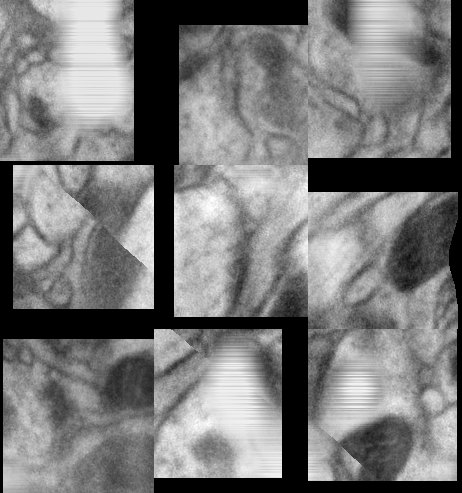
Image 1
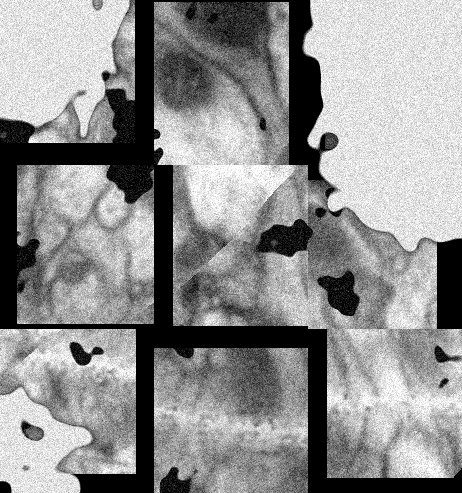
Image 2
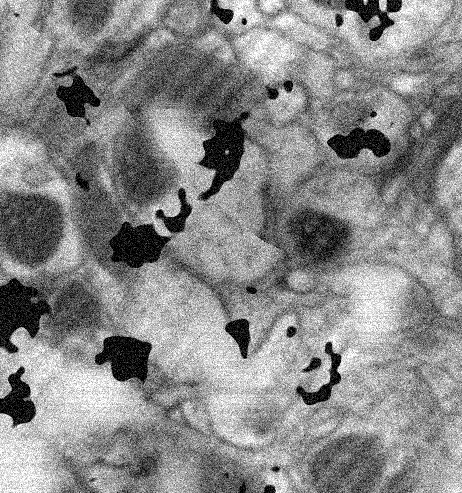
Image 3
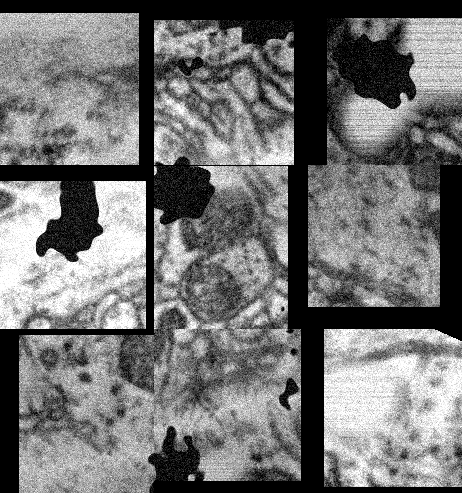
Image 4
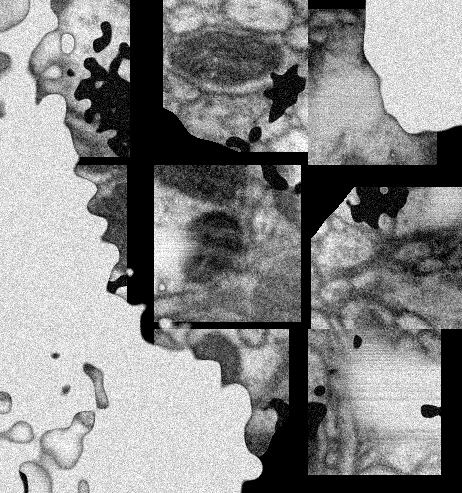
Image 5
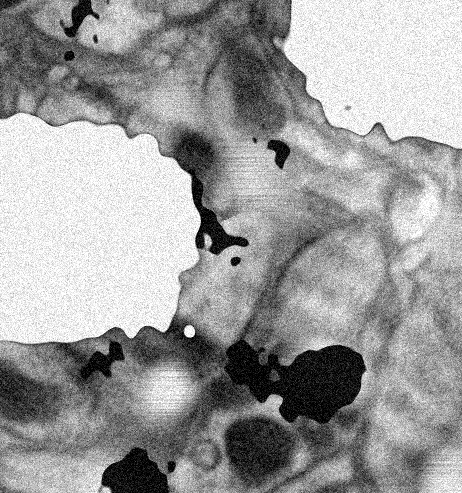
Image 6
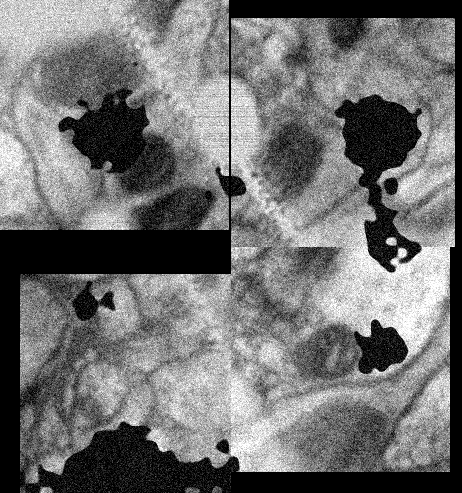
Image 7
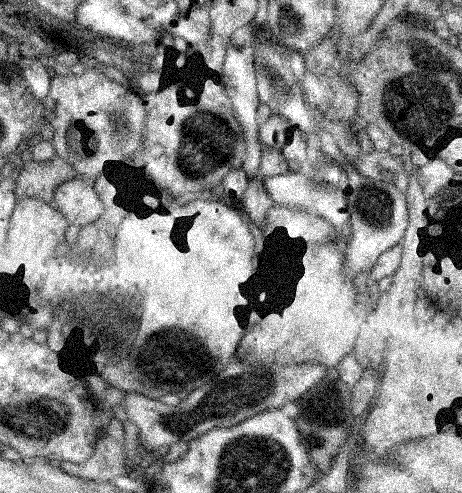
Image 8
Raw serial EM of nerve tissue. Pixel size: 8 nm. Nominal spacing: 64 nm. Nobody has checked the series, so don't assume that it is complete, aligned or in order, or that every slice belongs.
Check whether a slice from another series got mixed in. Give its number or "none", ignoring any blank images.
4

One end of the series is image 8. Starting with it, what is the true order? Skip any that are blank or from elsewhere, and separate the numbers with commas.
8, 3, 6, 5, 1, 2, 7

